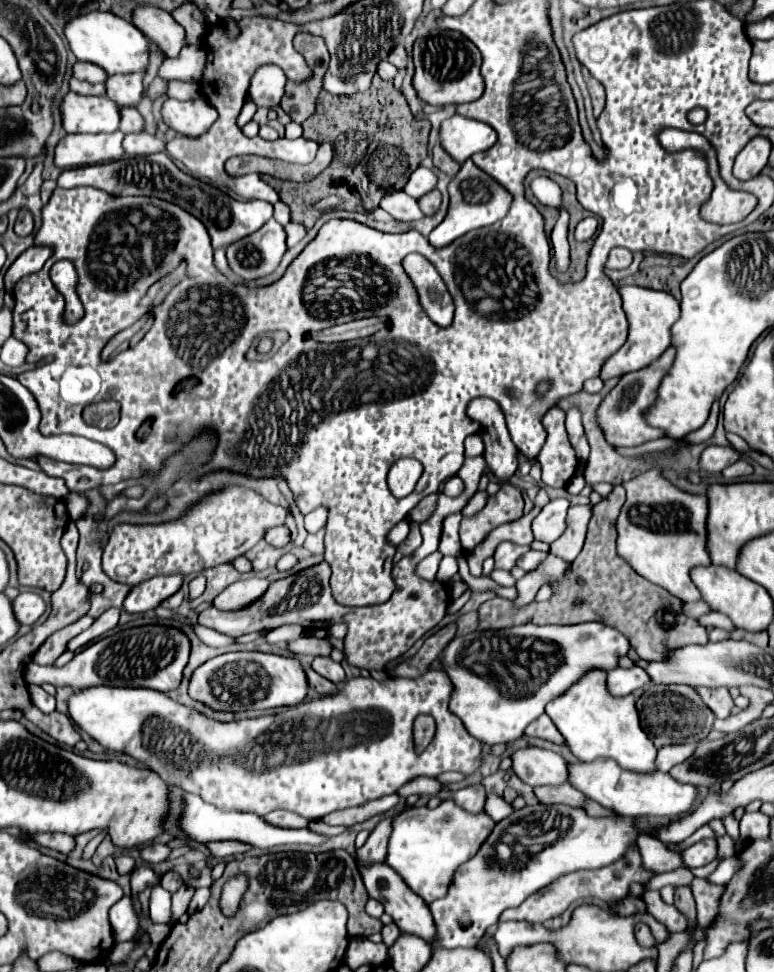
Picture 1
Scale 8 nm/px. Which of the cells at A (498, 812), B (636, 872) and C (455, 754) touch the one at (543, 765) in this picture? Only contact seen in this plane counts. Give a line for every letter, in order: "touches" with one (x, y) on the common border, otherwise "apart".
A: apart
B: apart
C: apart

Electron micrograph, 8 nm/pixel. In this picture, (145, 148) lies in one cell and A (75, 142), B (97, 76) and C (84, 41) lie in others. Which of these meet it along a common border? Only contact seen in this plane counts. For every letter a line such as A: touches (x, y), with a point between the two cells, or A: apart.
A: touches (122, 145)
B: apart
C: apart

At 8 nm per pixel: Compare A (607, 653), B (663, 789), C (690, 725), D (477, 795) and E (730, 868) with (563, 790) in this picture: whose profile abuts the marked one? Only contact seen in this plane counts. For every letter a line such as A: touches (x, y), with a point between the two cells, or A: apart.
A: apart
B: touches (577, 790)
C: apart
D: apart
E: apart

